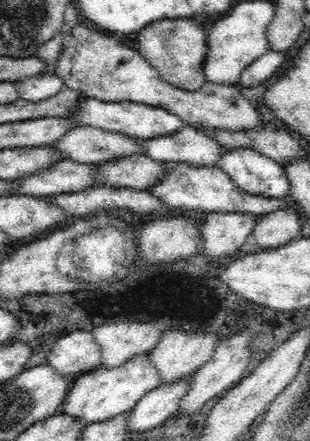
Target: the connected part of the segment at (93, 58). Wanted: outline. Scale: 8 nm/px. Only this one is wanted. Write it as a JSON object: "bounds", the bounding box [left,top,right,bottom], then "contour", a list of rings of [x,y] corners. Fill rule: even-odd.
{"bounds":[53,22,263,130],"contour":[[[82,22],[74,25],[74,28],[68,32],[62,42],[62,52],[53,75],[63,79],[65,88],[80,92],[85,97],[101,102],[130,101],[139,103],[139,105],[158,107],[177,115],[184,124],[206,126],[206,128],[211,129],[252,130],[259,129],[263,126],[259,112],[241,94],[240,86],[206,82],[200,90],[195,91],[174,88],[172,84],[163,80],[163,77],[141,57],[139,52],[136,52],[123,43],[118,43],[117,40],[108,35],[99,34],[99,31],[91,30],[89,26],[83,25]]]}

